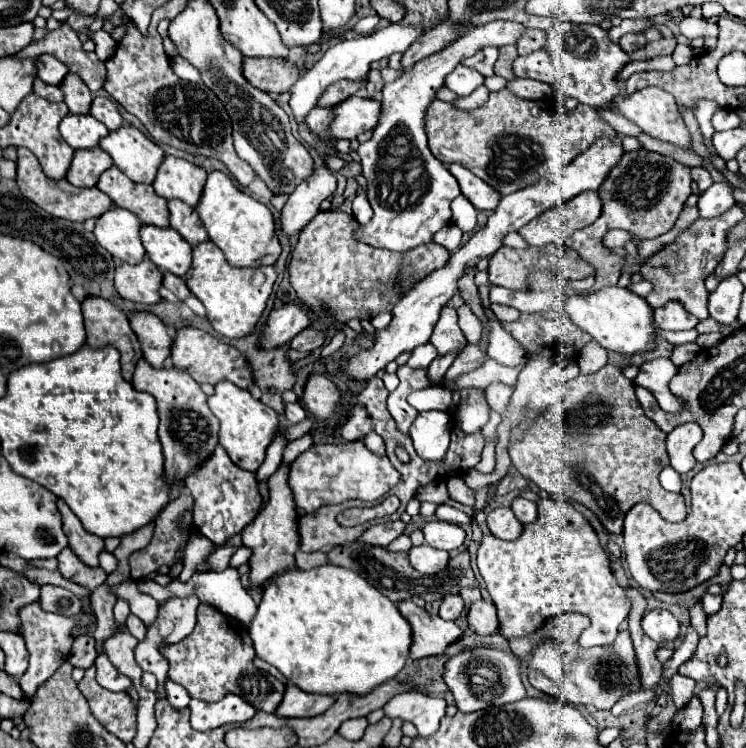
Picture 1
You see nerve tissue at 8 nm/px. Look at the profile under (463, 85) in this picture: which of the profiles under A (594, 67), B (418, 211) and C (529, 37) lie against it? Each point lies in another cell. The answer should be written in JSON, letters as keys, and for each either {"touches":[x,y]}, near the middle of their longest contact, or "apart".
{"A":"apart","B":{"touches":[450,72]},"C":"apart"}

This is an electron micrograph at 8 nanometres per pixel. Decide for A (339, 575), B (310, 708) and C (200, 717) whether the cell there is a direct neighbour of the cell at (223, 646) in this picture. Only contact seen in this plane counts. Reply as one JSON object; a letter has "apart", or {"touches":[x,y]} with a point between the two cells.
{"A":{"touches":[252,640]},"B":{"touches":[281,699]},"C":{"touches":[227,695]}}

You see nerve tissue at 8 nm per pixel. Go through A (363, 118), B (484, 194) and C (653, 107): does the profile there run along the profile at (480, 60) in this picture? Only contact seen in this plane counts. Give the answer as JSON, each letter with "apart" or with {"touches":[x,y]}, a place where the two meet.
{"A":"apart","B":"apart","C":"apart"}

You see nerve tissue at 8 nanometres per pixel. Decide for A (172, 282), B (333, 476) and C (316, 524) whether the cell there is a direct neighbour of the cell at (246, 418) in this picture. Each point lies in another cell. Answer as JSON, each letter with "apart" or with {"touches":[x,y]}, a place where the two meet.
{"A":"apart","B":"apart","C":"apart"}

